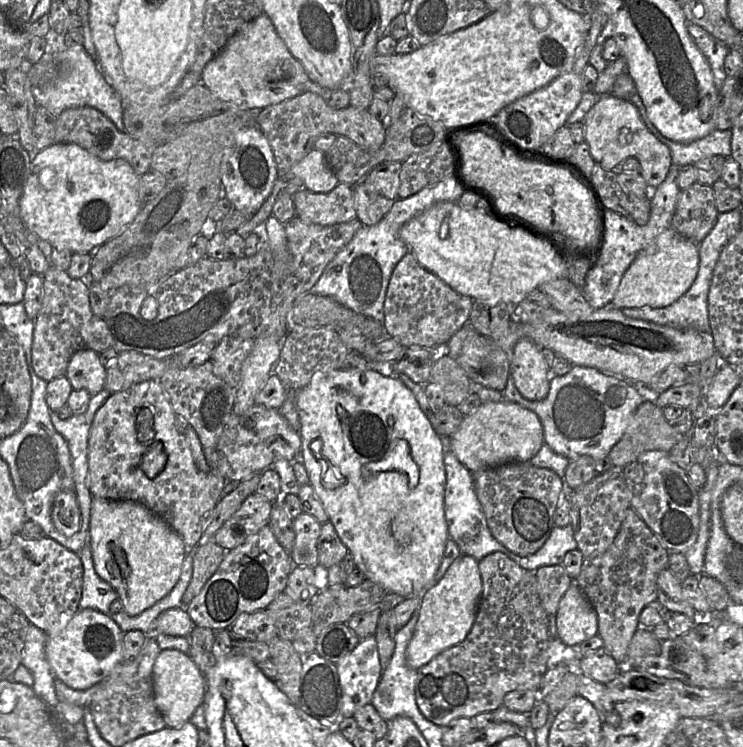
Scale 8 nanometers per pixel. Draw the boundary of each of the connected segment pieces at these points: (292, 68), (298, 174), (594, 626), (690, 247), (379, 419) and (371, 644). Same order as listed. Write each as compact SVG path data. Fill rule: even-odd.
M265 14L242 26L200 75L200 83L217 98L247 110L260 110L296 97L305 92L308 81L311 80L303 66L292 56Z
M313 148L289 171L291 178L302 181L303 187L314 193L328 193L339 183L330 169L324 153Z
M575 581L559 602L556 626L558 638L568 646L598 635L597 613Z
M669 228L637 255L624 273L610 306L617 309L668 306L689 290L698 269L698 244Z
M343 368L343 369L335 370L332 372L316 373L314 374L310 383L307 386L301 388L298 391L289 391L289 392L295 392L296 394L296 408L297 408L299 421L300 421L299 434L301 437L300 459L306 468L306 471L309 477L309 484L313 487L317 498L322 503L329 517L329 521L333 524L339 538L341 539L343 544L348 548L349 552L353 556L355 565L364 573L367 579L379 585L384 590L384 592L396 593L404 598L421 597L429 588L431 588L436 583L435 576L440 567L441 561L443 559L446 542L449 539L449 535L448 535L448 528L447 528L447 523L445 520L445 513L444 513L444 492L445 492L445 484L446 484L444 456L446 452L444 451L441 436L433 428L426 414L421 409L414 394L408 387L406 387L398 379L398 377L388 374L386 370L379 370L376 368L369 368L366 370L360 370L357 368Z
M374 636L362 639L357 646L336 663L341 687L341 715L350 718L357 709L371 703L382 674L377 643Z

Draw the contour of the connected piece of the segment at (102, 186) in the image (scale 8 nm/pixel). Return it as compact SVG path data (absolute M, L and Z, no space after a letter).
M55 143L41 151L33 152L29 173L24 182L24 187L20 198L20 216L25 226L42 240L47 241L52 248L65 249L71 251L72 253L90 253L92 256L92 254L101 245L122 233L139 214L143 206L139 198L139 178L140 176L124 159L117 158L110 161L103 161L76 144Z

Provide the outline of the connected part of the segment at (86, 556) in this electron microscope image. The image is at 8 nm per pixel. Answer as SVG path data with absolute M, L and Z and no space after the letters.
M88 535L88 543L79 552L83 565L83 586L79 609L95 609L108 614L111 603L118 599L118 595L114 588L96 573L89 540Z

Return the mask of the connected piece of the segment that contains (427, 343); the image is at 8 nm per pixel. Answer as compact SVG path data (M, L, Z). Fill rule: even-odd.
M409 251L395 266L393 273L391 275L391 279L387 288L386 297L384 301L384 329L386 336L389 336L399 343L401 343L405 347L410 346L420 346L424 348L428 348L431 350L438 349L439 352L441 351L441 348L443 348L443 345L446 345L447 342L451 339L451 337L457 333L460 329L462 329L465 325L469 324L469 317L472 305L474 303L474 300L469 297L462 295L452 289L450 286L448 286L445 282L443 282L440 278L438 278L435 274L425 269L416 259L413 252Z

